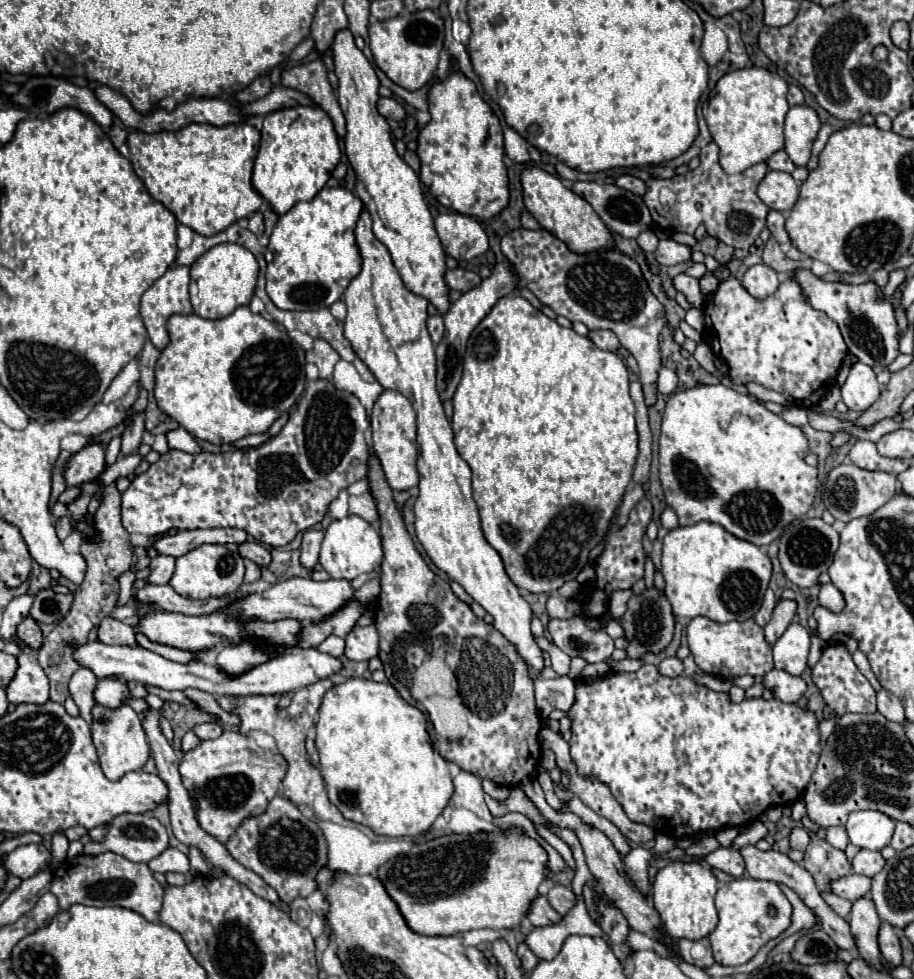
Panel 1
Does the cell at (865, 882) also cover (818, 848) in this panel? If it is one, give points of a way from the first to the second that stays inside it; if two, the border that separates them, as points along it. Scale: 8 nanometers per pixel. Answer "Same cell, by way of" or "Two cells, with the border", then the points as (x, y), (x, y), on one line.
Two cells, with the border (829, 891), (830, 880), (840, 879), (841, 877), (852, 874), (852, 872)

